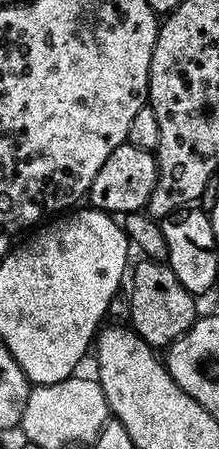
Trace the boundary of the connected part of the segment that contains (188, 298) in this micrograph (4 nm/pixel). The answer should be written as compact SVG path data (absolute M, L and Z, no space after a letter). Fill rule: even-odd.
M139 260L129 270L129 286L131 292L126 295L131 309L129 319L130 329L138 334L141 340L152 348L166 348L187 331L195 322L196 295L186 290L171 270L171 267L161 262Z

